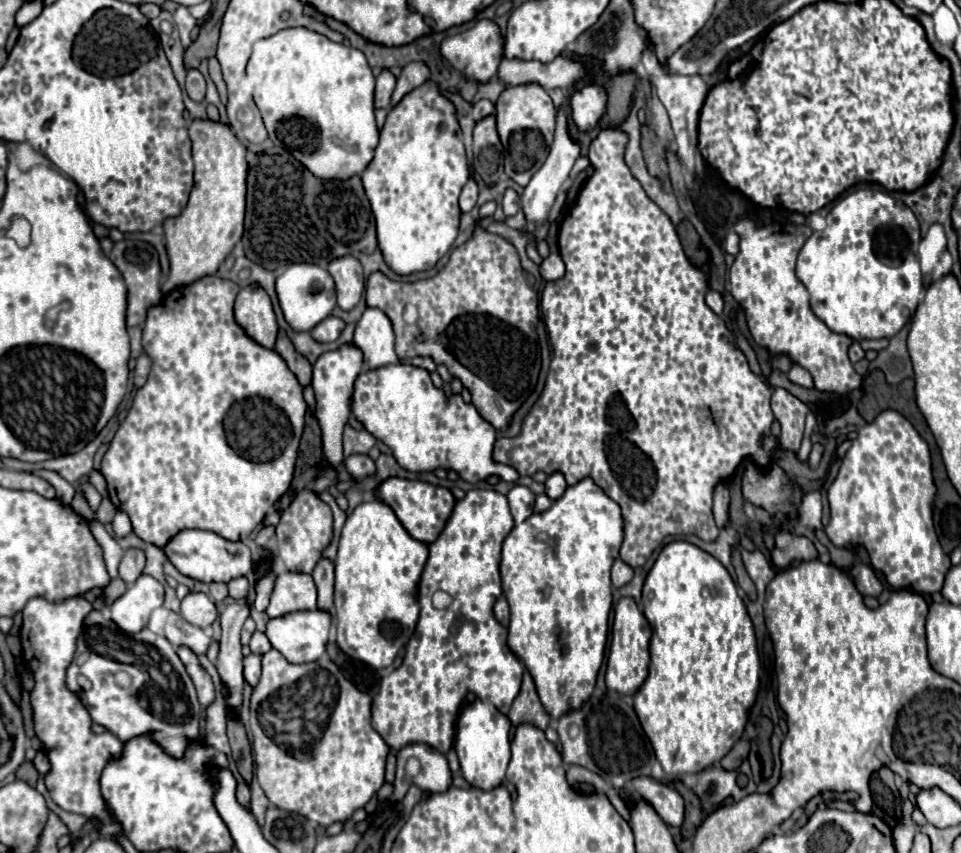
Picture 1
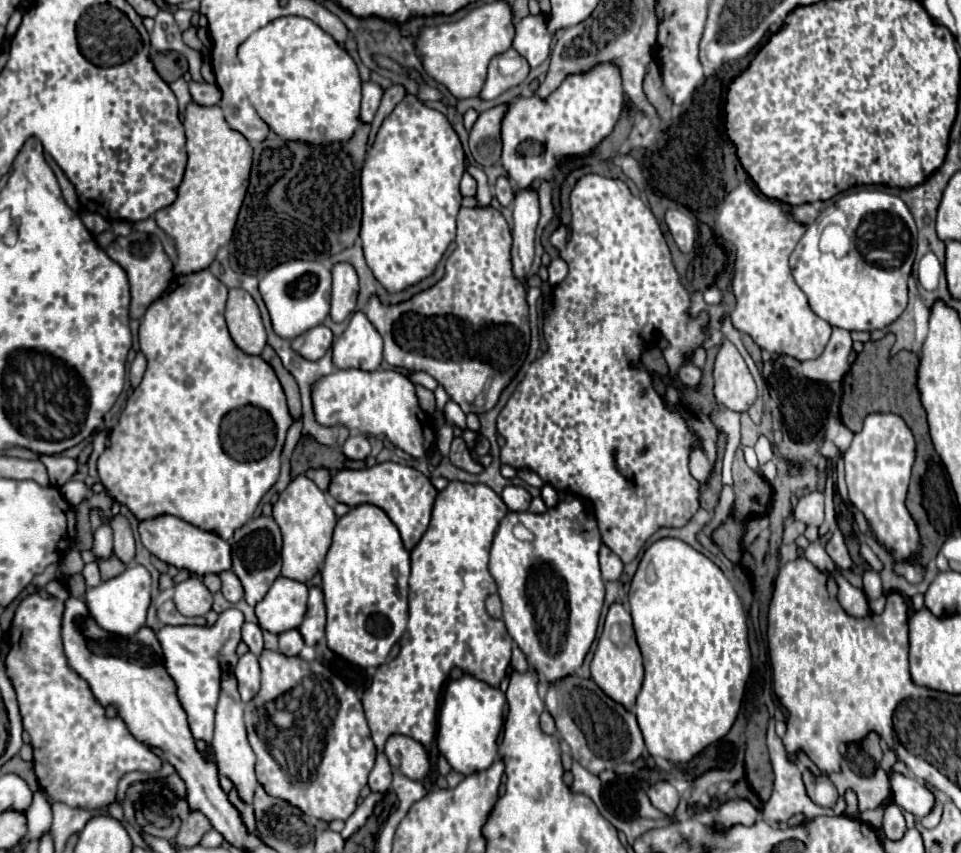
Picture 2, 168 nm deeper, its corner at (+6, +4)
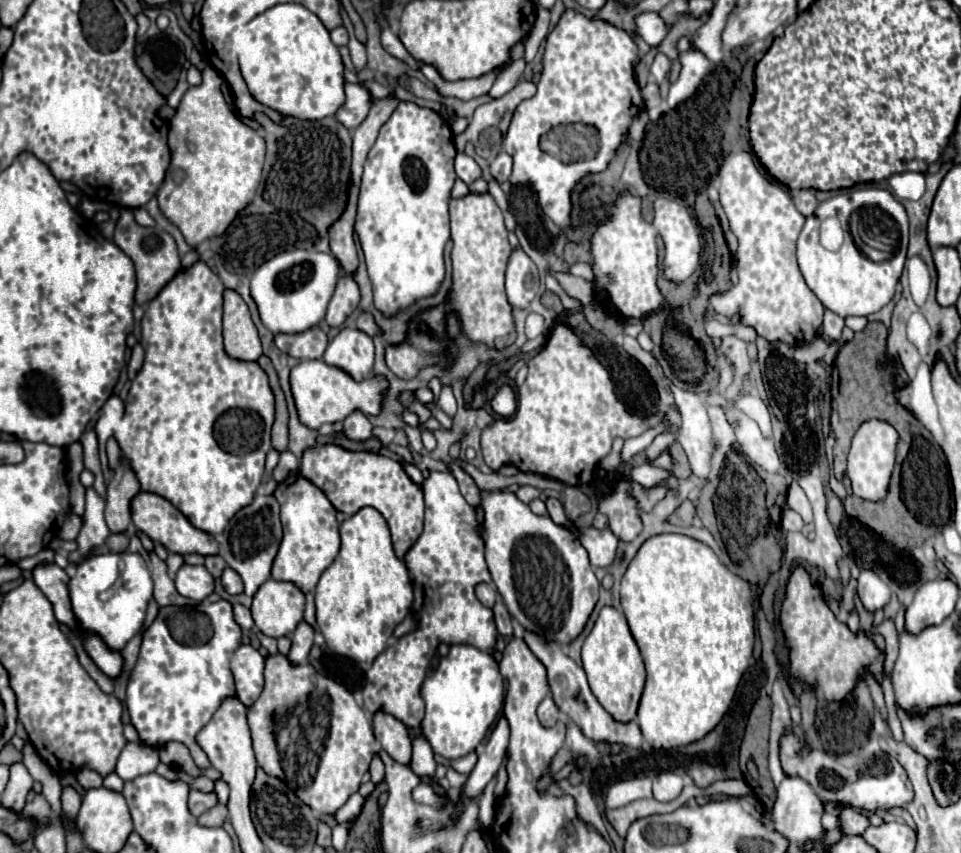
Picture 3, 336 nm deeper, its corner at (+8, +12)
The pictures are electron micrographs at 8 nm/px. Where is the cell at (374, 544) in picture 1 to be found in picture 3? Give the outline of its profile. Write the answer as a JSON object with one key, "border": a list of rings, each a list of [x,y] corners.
{"border":[[[362,507],[358,513],[346,517],[340,525],[340,537],[340,551],[316,585],[316,623],[330,651],[358,663],[372,663],[386,649],[396,625],[402,623],[412,609],[412,581],[404,561],[394,553],[386,519],[374,507]]]}

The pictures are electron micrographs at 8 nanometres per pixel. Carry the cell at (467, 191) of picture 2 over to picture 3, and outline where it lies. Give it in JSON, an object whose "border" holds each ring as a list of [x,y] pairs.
{"border":[[[458,153],[458,155],[456,155],[456,175],[458,175],[466,185],[470,185],[470,183],[474,183],[474,181],[482,175],[482,171],[480,171],[480,167],[476,165],[476,161],[474,161],[472,157],[468,157],[468,155],[464,155],[464,153]]]}

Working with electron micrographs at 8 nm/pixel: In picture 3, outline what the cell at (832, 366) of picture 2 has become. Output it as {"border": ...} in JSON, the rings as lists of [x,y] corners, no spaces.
{"border":[[[826,309],[822,333],[824,333],[828,339],[840,339],[842,329],[844,329],[844,319],[842,319],[840,315],[836,315],[836,313],[832,313],[832,311]]]}

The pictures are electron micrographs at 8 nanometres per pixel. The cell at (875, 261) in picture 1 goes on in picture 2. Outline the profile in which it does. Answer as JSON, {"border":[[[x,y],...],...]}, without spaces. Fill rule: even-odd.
{"border":[[[862,189],[858,193],[840,197],[836,203],[832,203],[818,215],[818,219],[806,229],[804,237],[792,251],[790,269],[798,287],[806,293],[808,303],[818,317],[828,321],[832,327],[842,327],[846,331],[876,331],[896,321],[906,309],[908,277],[914,263],[914,255],[916,255],[916,223],[906,203],[896,195]],[[832,223],[840,225],[852,239],[852,247],[848,255],[842,259],[836,259],[832,253],[822,253],[818,249],[822,229]]]}

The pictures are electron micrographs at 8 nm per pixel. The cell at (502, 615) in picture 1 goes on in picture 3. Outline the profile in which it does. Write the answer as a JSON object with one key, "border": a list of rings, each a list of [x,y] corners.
{"border":[[[480,583],[476,587],[476,597],[480,599],[480,603],[484,603],[486,607],[494,607],[496,599],[498,599],[498,591],[494,585],[488,585],[488,583]]]}

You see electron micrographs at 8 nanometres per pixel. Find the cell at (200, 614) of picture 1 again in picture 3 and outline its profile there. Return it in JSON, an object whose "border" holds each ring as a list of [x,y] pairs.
{"border":[[[182,565],[176,573],[176,591],[182,597],[194,599],[194,601],[204,601],[212,591],[214,591],[214,579],[206,571],[204,565]]]}

